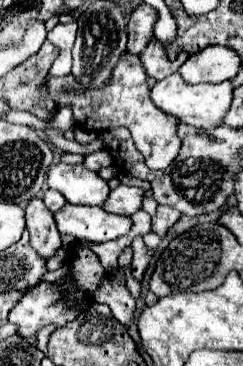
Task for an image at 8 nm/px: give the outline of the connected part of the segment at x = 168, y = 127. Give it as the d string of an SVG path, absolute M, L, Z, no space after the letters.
M122 53L116 67L112 69L110 81L98 89L84 89L74 75L54 77L50 73L44 77L42 87L48 91L48 95L52 97L58 109L60 107L72 109L72 115L78 127L84 127L96 133L116 129L116 127L130 129L134 145L144 155L146 165L150 169L164 169L176 159L180 149L180 139L176 135L178 119L172 115L168 117L152 103L150 89L146 85L146 71L138 55Z

